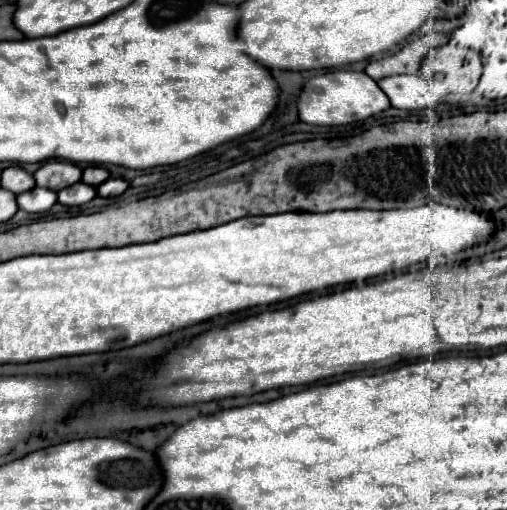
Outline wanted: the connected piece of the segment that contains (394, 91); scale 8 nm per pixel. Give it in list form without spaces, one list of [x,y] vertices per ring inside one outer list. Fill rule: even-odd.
[[[388,76],[378,80],[378,86],[390,98],[394,108],[418,110],[430,106],[430,82],[424,76]]]

